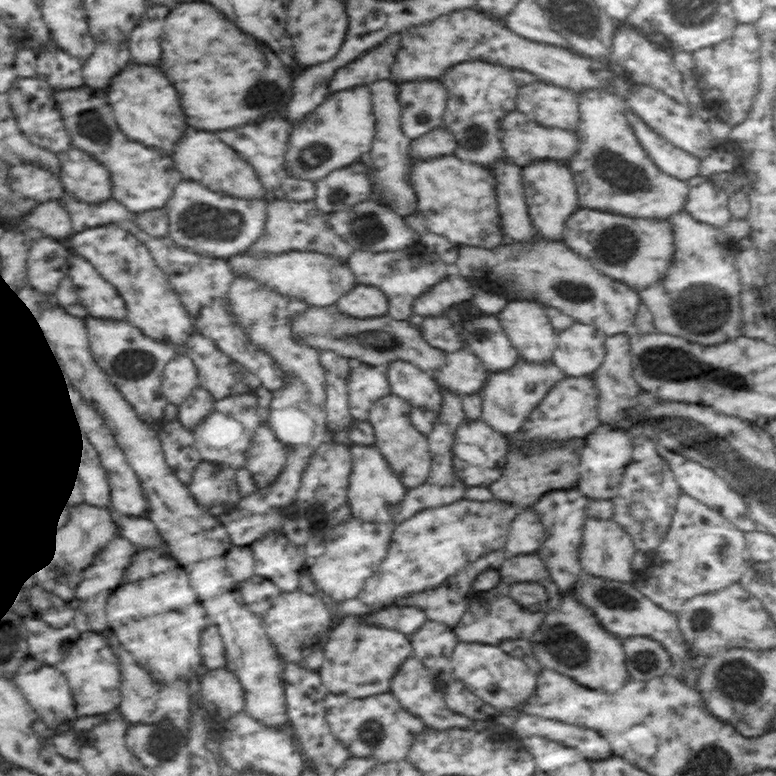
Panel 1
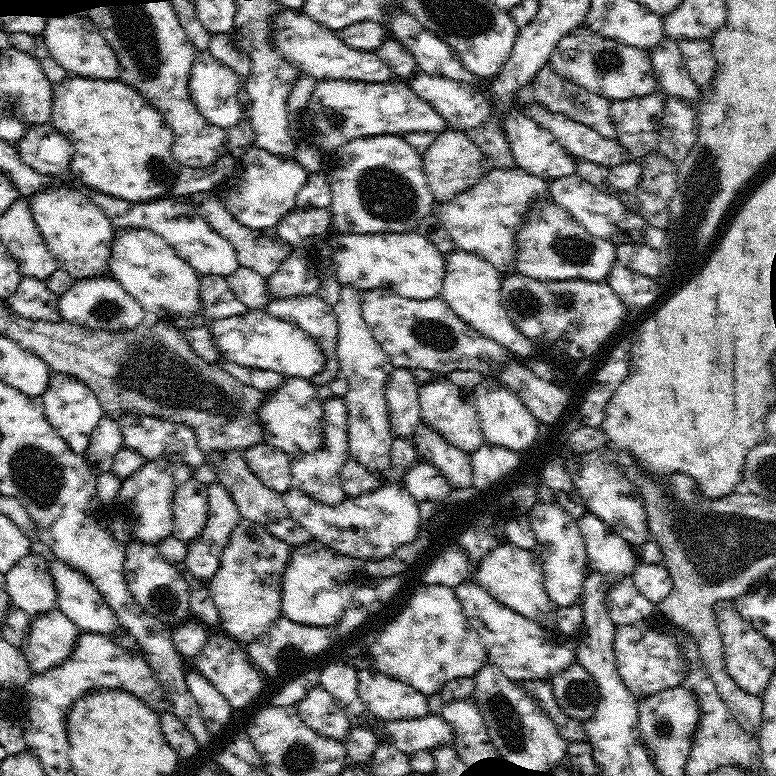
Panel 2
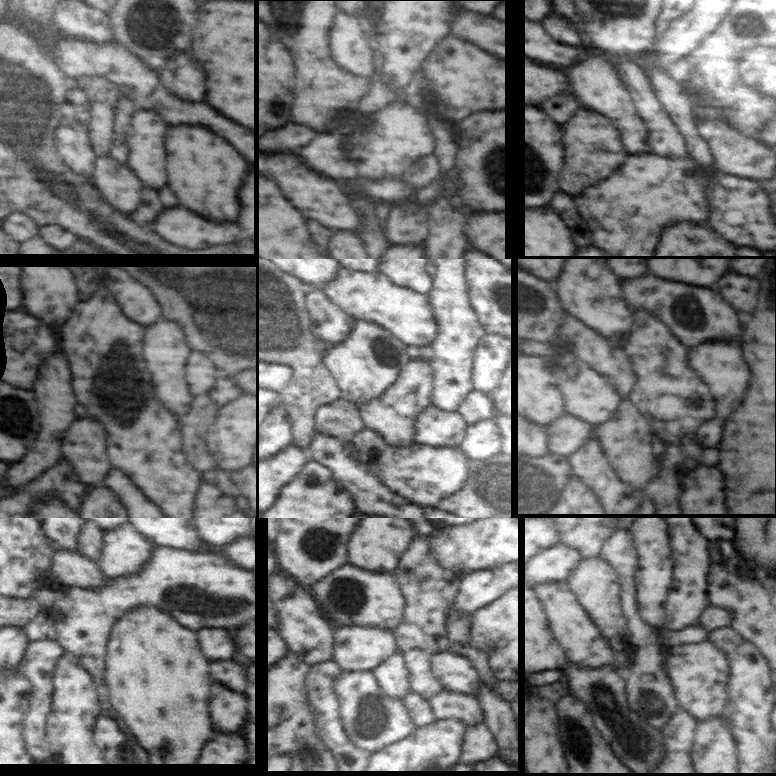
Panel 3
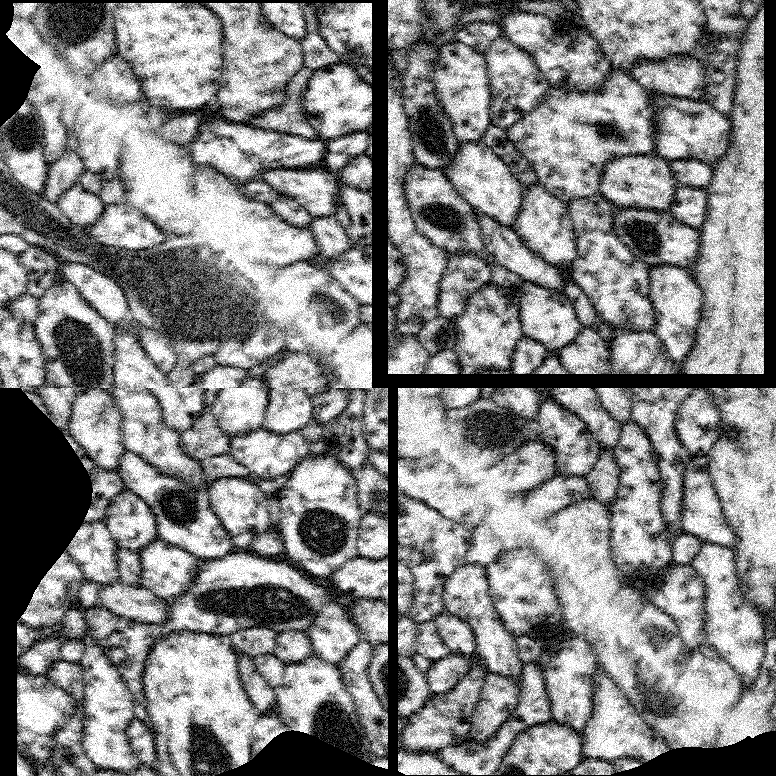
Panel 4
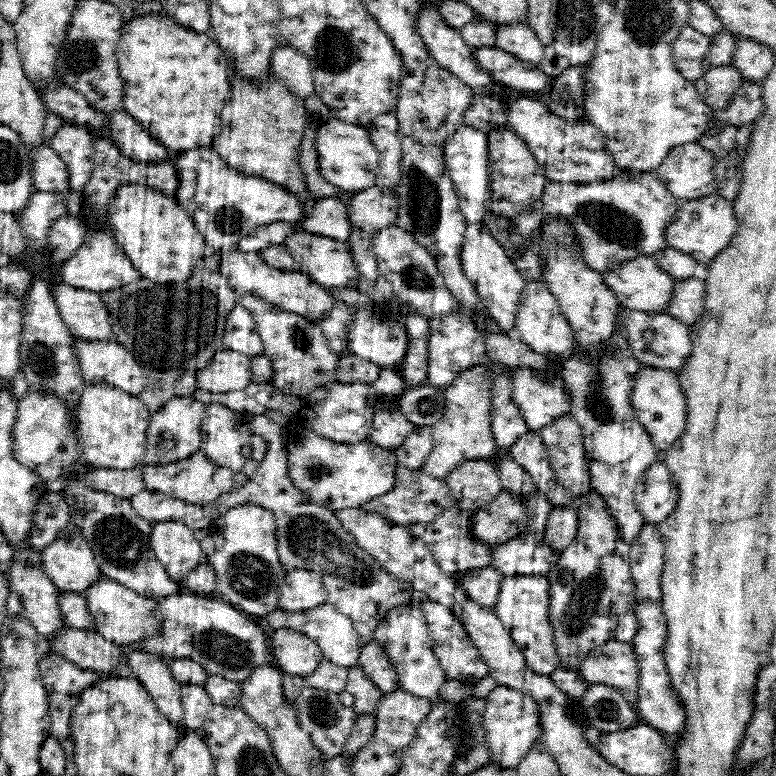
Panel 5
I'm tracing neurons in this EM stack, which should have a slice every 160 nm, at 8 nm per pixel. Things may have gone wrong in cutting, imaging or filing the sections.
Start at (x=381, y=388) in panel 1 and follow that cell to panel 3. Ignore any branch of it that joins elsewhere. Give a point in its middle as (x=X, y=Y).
(x=341, y=419)

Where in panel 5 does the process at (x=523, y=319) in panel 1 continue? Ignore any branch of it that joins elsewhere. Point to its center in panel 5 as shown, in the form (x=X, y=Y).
(x=464, y=434)

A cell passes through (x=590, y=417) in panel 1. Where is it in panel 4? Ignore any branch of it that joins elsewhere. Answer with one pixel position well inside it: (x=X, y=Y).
(x=530, y=354)

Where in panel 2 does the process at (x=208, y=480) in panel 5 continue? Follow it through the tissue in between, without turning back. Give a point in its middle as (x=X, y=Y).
(x=204, y=561)

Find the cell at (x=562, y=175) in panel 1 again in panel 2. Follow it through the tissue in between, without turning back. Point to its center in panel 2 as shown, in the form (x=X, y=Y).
(x=472, y=288)

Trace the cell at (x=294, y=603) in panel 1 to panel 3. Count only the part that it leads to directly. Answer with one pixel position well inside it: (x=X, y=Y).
(x=287, y=729)

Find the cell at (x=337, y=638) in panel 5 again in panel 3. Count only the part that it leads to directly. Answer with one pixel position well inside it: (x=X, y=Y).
(x=353, y=596)

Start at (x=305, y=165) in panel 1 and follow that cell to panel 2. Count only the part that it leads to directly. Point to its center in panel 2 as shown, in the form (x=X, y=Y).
(x=265, y=185)

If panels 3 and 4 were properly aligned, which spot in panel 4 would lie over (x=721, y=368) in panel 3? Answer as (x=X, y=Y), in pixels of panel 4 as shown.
(x=670, y=281)

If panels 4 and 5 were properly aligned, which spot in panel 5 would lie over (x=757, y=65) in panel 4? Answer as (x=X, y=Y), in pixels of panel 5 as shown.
(x=751, y=159)

